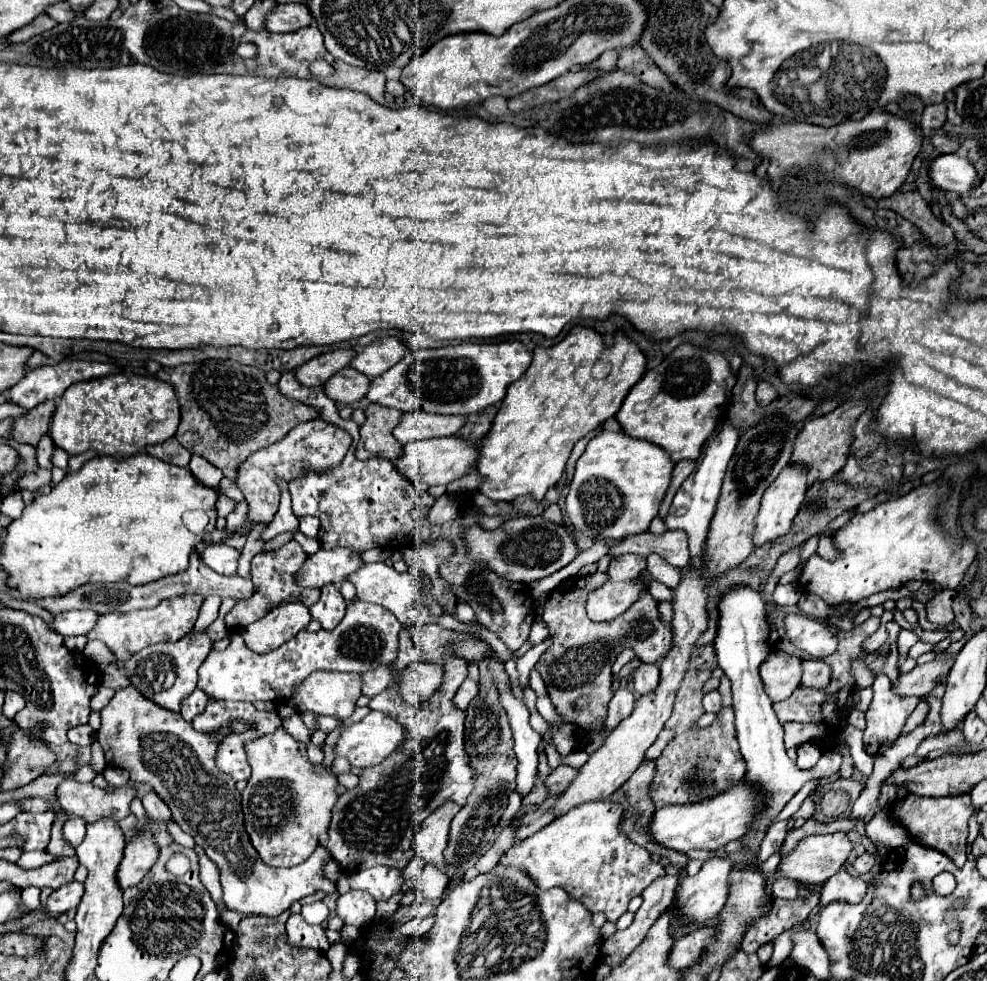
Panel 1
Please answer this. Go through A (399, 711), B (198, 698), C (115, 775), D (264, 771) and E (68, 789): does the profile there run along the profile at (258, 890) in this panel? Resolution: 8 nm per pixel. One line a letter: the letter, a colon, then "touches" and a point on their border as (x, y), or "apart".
A: touches (328, 848)
B: touches (184, 718)
C: touches (121, 768)
D: touches (255, 848)
E: touches (137, 781)

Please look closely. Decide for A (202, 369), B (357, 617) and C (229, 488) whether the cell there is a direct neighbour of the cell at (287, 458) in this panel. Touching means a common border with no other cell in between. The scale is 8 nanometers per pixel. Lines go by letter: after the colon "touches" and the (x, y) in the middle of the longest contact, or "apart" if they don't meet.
A: touches (273, 444)
B: apart
C: touches (241, 490)

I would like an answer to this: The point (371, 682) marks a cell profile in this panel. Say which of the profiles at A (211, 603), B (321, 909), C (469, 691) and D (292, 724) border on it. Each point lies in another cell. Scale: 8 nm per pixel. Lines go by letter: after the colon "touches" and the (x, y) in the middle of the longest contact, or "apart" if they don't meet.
A: apart
B: apart
C: apart
D: apart

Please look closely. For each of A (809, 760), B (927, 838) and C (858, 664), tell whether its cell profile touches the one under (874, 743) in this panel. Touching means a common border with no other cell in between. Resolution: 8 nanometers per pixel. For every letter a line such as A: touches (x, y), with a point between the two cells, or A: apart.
A: apart
B: apart
C: touches (874, 675)

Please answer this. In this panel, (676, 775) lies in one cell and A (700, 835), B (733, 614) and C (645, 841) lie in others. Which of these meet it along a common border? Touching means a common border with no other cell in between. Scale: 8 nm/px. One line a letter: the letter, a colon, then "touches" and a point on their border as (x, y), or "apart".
A: touches (700, 800)
B: touches (737, 742)
C: touches (651, 785)

